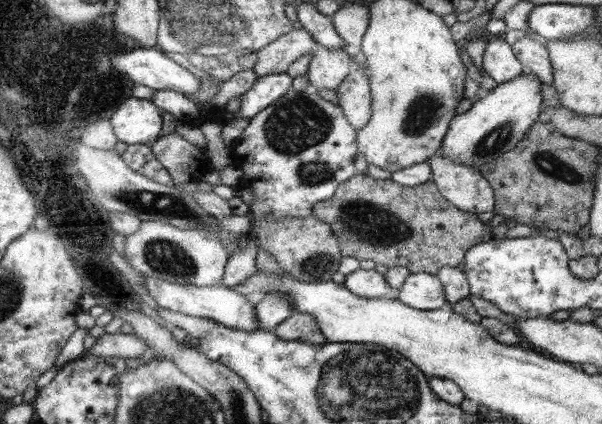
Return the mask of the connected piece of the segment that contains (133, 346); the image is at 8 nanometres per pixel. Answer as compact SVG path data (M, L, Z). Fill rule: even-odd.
M122 332L106 333L95 341L91 349L82 353L81 357L115 357L122 358L129 362L137 361L147 353L148 346L139 340L136 335L123 334Z

